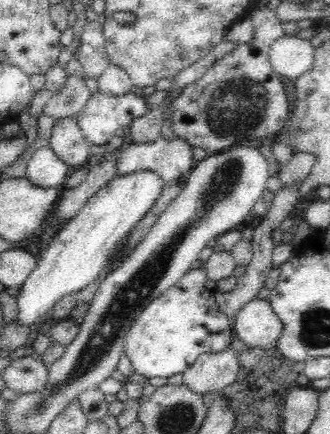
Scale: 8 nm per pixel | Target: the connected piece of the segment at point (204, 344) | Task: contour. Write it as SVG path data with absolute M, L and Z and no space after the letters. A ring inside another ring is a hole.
M204 268L190 269L174 286L147 304L143 314L129 326L129 332L124 340L123 354L131 360L135 373L147 379L155 377L168 379L186 372L205 352L219 354L225 348L230 348L234 332L233 318L227 317L219 310L214 296L216 292L216 284L207 276Z

